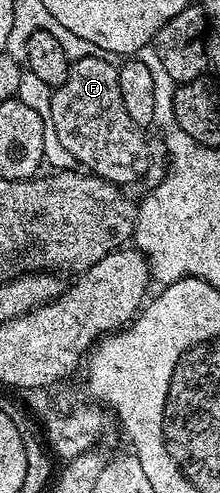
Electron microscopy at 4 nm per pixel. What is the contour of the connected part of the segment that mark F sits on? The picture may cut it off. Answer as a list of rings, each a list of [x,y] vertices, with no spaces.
[[[93,57],[78,59],[71,64],[66,81],[61,87],[51,92],[52,100],[48,103],[47,118],[50,120],[50,131],[56,134],[60,147],[68,155],[73,155],[81,163],[85,172],[109,179],[117,185],[136,183],[148,171],[148,139],[141,128],[126,113],[120,88],[120,69],[114,62],[107,63],[107,58]]]

